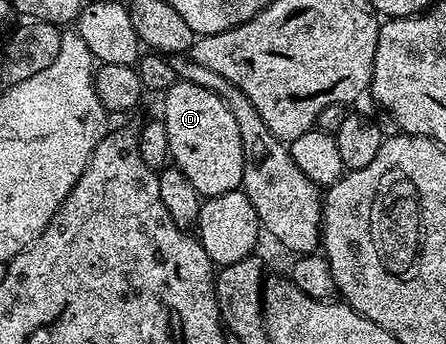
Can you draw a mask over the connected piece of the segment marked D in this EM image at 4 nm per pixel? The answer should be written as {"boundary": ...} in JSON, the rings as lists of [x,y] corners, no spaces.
{"boundary":[[[177,80],[163,94],[162,120],[170,138],[168,152],[171,164],[194,183],[201,198],[226,195],[226,191],[241,188],[243,183],[243,147],[238,126],[230,108],[214,91],[194,83]]]}

